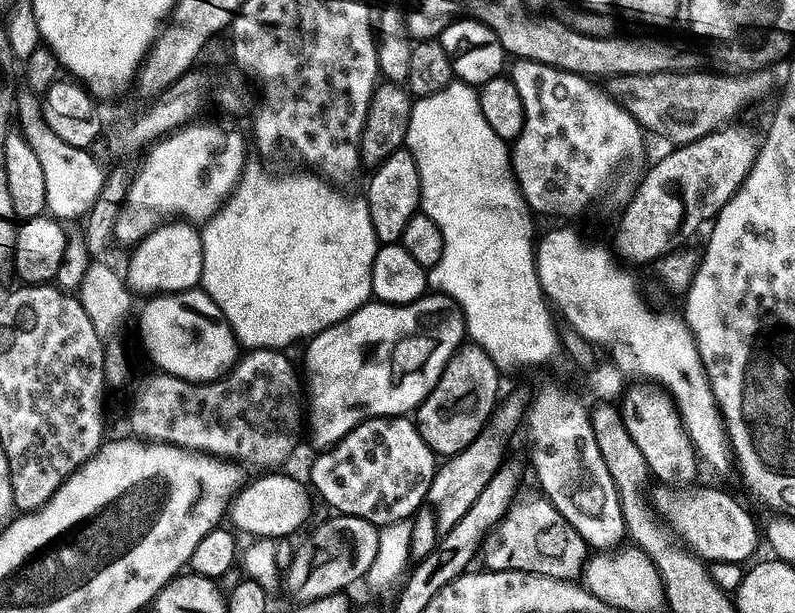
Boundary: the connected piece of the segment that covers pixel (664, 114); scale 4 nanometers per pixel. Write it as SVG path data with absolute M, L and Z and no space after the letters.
M765 70L728 76L696 76L695 73L650 71L611 77L606 84L607 95L636 120L643 129L660 130L675 116L692 120L690 128L680 128L676 134L681 143L695 143L704 136L733 123L748 106L764 99L774 88L774 72Z

